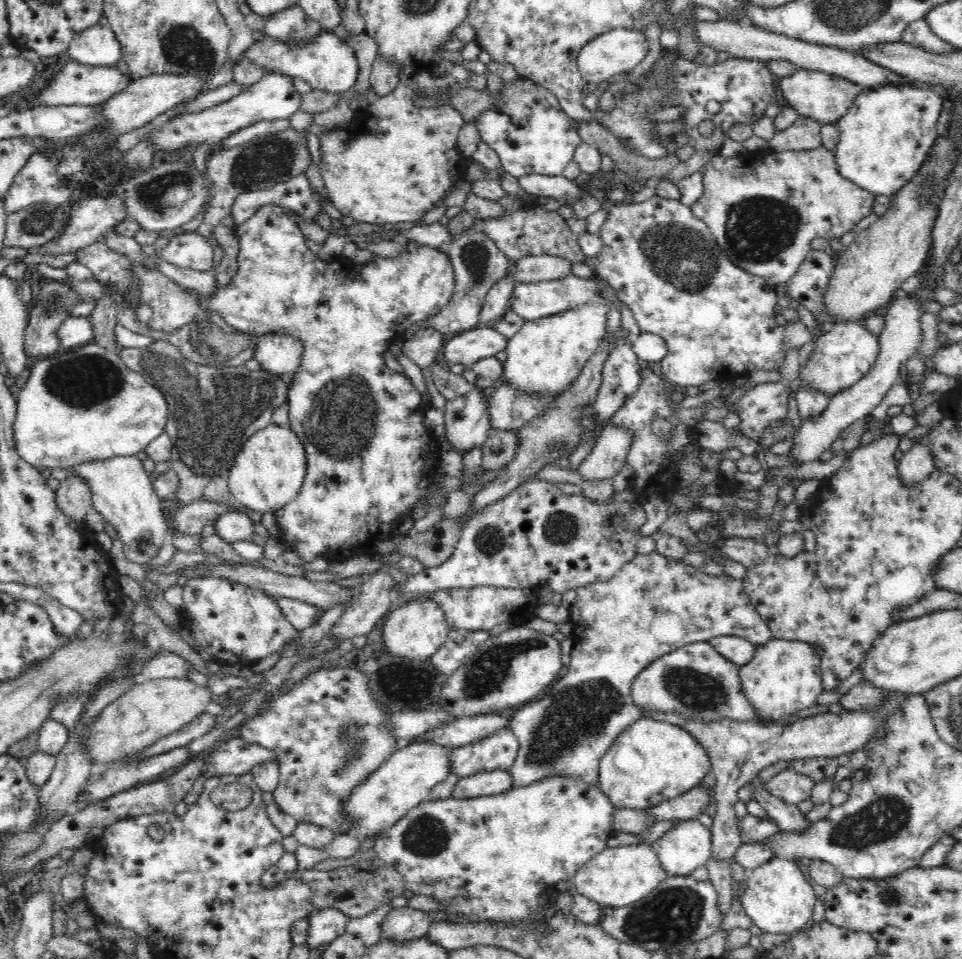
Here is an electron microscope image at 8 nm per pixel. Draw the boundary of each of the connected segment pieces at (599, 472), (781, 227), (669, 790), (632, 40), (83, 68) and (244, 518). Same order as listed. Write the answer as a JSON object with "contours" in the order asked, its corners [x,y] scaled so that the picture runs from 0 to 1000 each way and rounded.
{"contours":[[[[630,443],[620,457],[613,473],[604,482],[603,496],[611,503],[634,501],[650,484],[658,450],[648,444]]],[[[853,152],[852,154],[848,156],[815,156],[814,158],[802,158],[801,163],[797,166],[792,167],[780,167],[780,163],[778,161],[778,165],[775,165],[775,160],[772,160],[765,164],[753,164],[747,161],[744,161],[740,163],[740,167],[733,173],[733,184],[731,187],[732,192],[732,202],[730,202],[730,205],[726,208],[726,211],[722,211],[719,215],[719,222],[721,224],[726,225],[726,227],[730,227],[730,229],[736,235],[736,239],[738,239],[739,244],[742,244],[742,247],[744,248],[745,254],[755,263],[755,266],[761,273],[763,273],[764,276],[767,276],[767,278],[775,282],[778,285],[782,285],[784,287],[788,287],[789,289],[792,289],[796,291],[796,294],[800,296],[800,298],[806,299],[807,297],[813,297],[816,295],[820,290],[823,290],[825,286],[830,284],[830,281],[832,279],[832,276],[834,275],[834,272],[836,271],[836,268],[838,268],[838,265],[842,265],[843,260],[843,252],[847,248],[856,248],[860,251],[863,251],[864,249],[873,249],[874,246],[876,246],[879,243],[887,242],[890,239],[890,234],[896,229],[896,227],[900,227],[903,223],[906,223],[906,217],[909,215],[909,209],[910,209],[910,202],[902,200],[901,198],[896,197],[894,194],[888,193],[888,190],[885,190],[884,188],[879,188],[879,186],[876,186],[875,182],[873,182],[873,178],[871,178],[871,172],[869,172],[869,165],[868,165],[868,158],[865,156],[862,156],[859,154],[859,152]]],[[[667,748],[651,759],[624,791],[622,819],[639,842],[672,844],[727,820],[739,800],[736,783],[719,765]]],[[[637,29],[610,44],[603,52],[600,68],[609,86],[625,87],[638,77],[657,74],[674,56],[674,44],[669,32],[653,29]]],[[[69,65],[69,69],[56,79],[56,83],[31,106],[33,111],[77,111],[93,109],[100,111],[106,107],[114,106],[114,102],[119,102],[120,98],[131,92],[131,89],[137,84],[135,79],[130,79],[123,74],[120,69],[91,69],[83,65]]],[[[235,533],[223,544],[223,555],[235,565],[262,562],[264,559],[264,542],[252,533]]]]}

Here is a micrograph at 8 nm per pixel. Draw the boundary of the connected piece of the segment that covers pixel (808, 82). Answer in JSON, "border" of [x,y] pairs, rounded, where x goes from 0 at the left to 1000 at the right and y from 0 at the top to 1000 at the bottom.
{"border":[[[830,72],[821,79],[812,80],[809,91],[812,106],[825,113],[832,120],[850,126],[852,130],[870,130],[871,125],[879,120],[896,94],[896,90],[871,78],[838,72]]]}

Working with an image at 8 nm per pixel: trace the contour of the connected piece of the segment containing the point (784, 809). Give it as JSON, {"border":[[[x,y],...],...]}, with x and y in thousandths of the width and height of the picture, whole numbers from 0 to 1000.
{"border":[[[793,819],[787,821],[783,829],[784,833],[796,845],[797,851],[810,861],[811,867],[836,868],[845,858],[830,844],[828,839],[817,838],[811,832],[802,830]]]}

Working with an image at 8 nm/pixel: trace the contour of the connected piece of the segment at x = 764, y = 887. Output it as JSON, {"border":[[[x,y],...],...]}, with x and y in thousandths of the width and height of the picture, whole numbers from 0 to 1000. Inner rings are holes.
{"border":[[[815,895],[801,896],[797,901],[778,909],[777,926],[770,934],[775,953],[783,964],[800,974],[822,974],[831,971],[844,957],[848,931],[827,899]]]}

